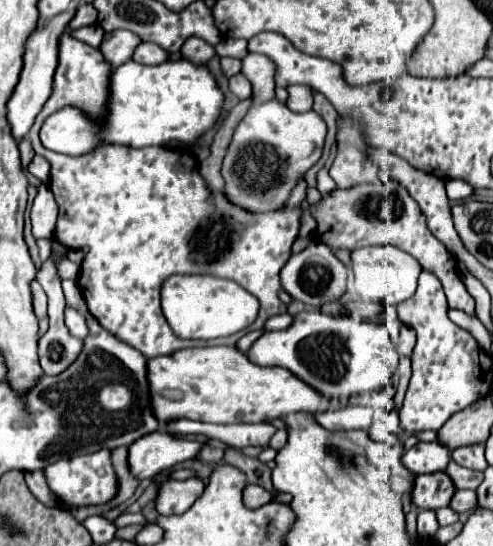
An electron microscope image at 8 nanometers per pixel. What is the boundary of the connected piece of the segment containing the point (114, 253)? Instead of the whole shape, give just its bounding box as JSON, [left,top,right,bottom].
[29,32,303,358]

